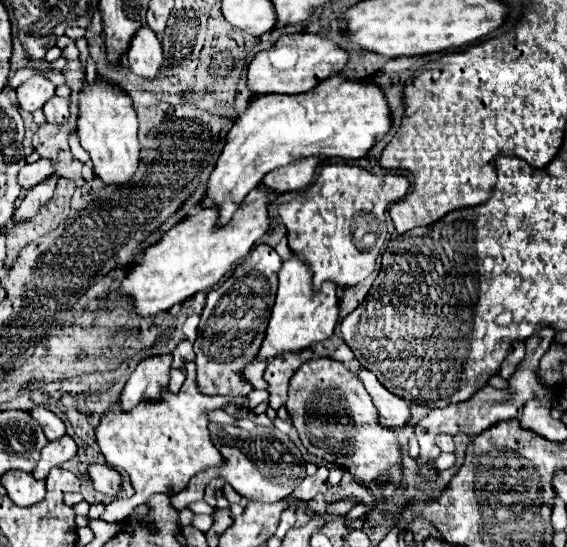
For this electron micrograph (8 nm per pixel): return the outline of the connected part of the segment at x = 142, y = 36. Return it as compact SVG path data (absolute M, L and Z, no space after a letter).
M146 24L138 28L134 40L130 40L130 48L126 50L126 60L130 70L138 76L154 78L158 74L158 68L164 62L162 46L158 36Z

